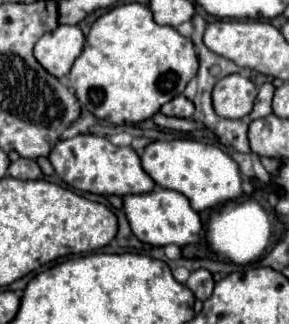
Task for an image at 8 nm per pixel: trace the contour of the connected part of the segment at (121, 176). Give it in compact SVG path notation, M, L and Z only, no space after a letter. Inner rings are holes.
M79 134L57 142L49 154L49 162L55 168L55 174L65 180L69 186L81 192L93 192L103 196L127 196L127 194L147 194L155 188L155 180L143 170L141 158L133 148L113 146L103 136Z

